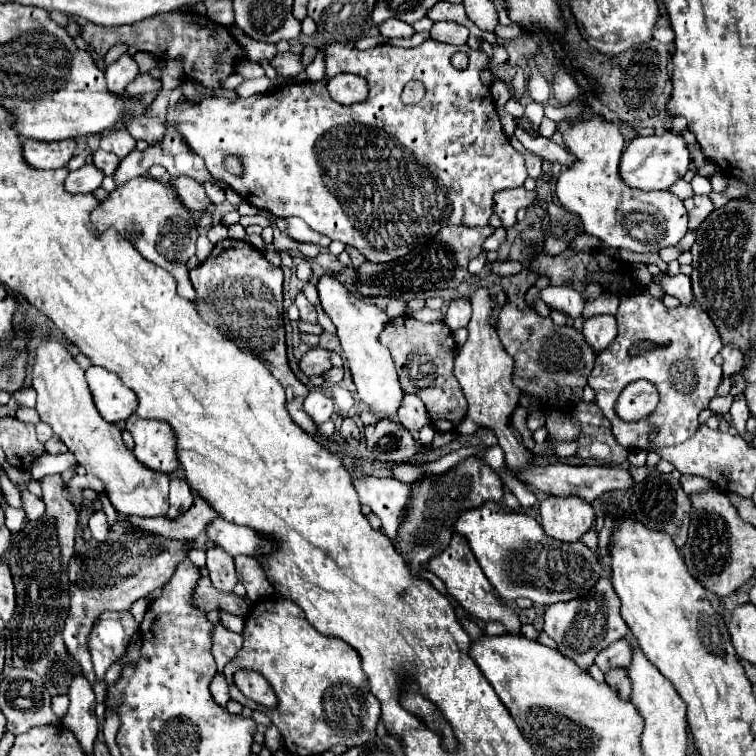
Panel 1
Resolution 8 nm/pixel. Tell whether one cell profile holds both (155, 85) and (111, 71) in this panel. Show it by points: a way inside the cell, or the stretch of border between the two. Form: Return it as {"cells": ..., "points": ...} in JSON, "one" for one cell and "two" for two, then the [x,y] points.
{"cells":"two","points":[[127,95],[126,87],[129,85],[129,82],[132,82],[135,79],[135,76],[137,76],[137,74],[139,73]]}

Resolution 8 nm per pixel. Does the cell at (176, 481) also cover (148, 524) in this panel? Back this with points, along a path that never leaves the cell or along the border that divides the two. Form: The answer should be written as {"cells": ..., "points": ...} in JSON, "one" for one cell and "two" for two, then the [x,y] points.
{"cells":"two","points":[[167,516],[176,518],[179,517],[182,513],[185,513],[193,505],[195,496]]}

